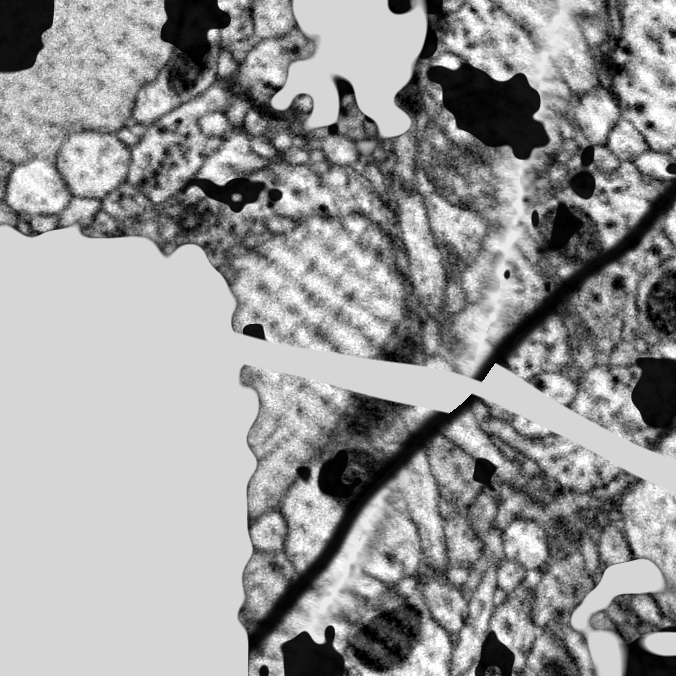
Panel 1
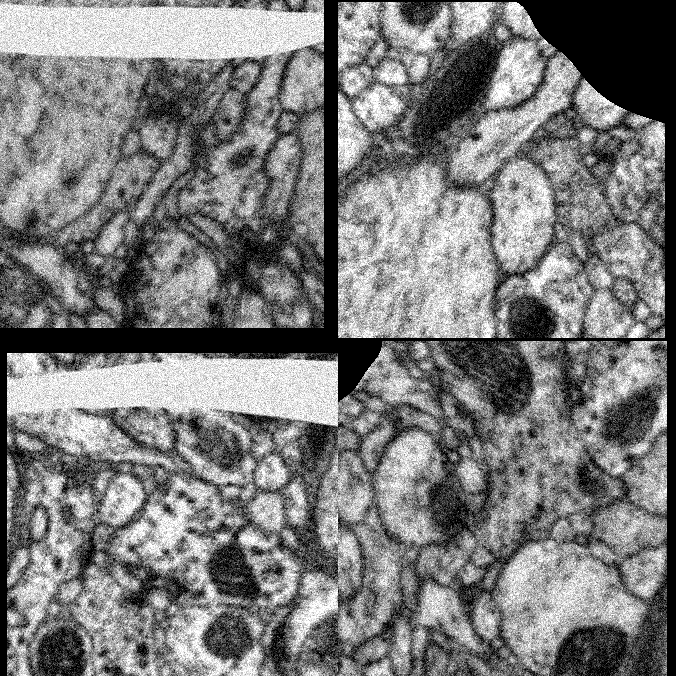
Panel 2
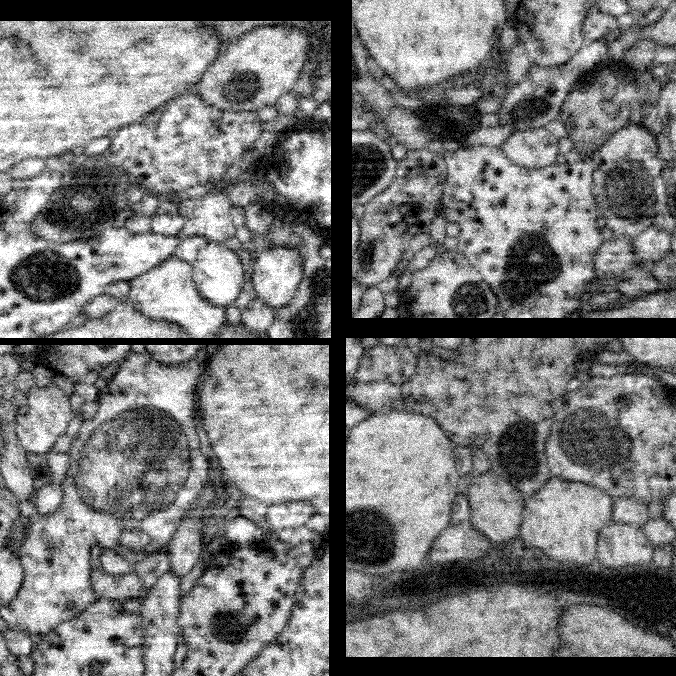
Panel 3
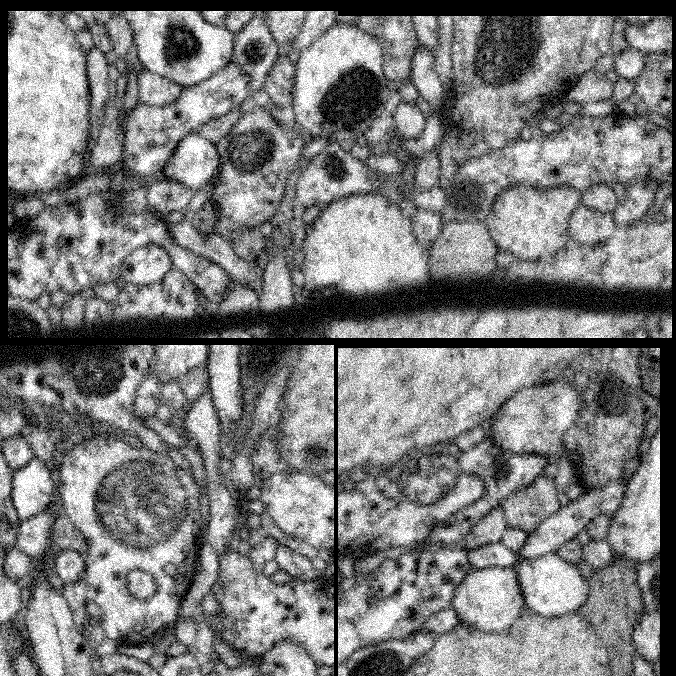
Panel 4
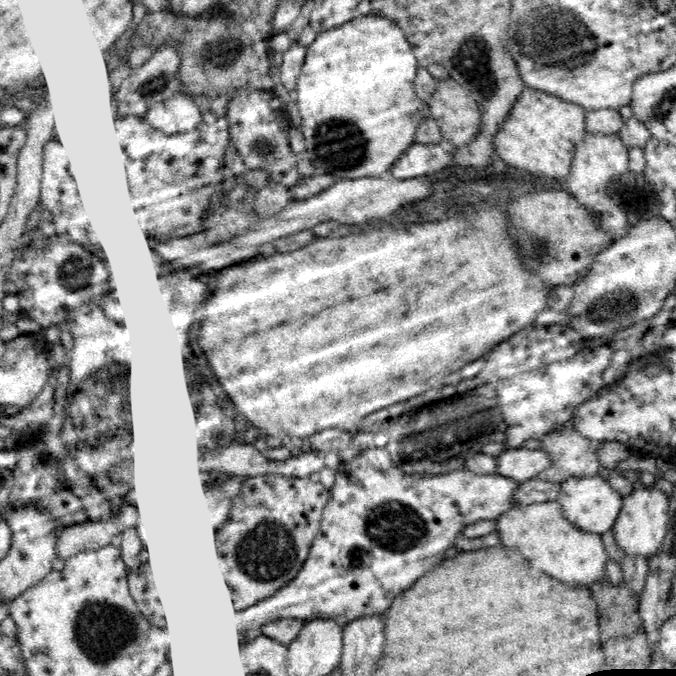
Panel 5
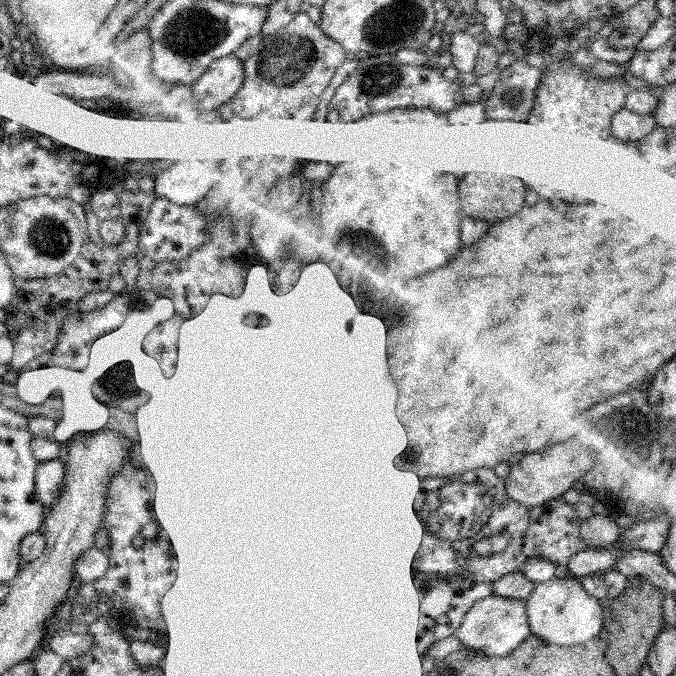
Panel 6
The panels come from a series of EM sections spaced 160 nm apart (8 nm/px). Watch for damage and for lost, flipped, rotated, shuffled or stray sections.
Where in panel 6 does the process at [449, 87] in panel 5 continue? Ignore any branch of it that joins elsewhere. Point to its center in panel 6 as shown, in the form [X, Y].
[489, 195]

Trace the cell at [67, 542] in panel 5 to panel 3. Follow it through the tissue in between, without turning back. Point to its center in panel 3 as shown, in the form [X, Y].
[124, 588]

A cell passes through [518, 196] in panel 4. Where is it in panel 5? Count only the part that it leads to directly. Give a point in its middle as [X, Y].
[539, 139]

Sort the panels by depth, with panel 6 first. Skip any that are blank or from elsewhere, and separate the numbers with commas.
6, 4, 1, 2, 3, 5

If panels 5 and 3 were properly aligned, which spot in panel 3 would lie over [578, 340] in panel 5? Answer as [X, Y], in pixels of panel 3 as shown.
[215, 109]

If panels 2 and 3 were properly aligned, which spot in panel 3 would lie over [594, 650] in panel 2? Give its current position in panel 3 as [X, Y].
[375, 545]

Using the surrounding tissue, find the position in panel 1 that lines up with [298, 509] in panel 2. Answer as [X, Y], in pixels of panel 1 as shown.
[432, 340]

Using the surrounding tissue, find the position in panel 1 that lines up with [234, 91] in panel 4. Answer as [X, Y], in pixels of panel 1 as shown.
[504, 601]

